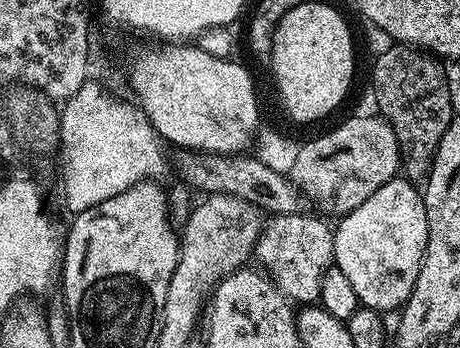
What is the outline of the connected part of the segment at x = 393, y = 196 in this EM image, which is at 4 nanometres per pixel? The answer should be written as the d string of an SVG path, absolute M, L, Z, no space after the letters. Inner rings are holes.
M395 177L375 187L356 209L345 212L333 228L333 266L348 277L359 304L379 313L397 312L408 301L420 273L428 241L428 217L422 191L410 179Z

